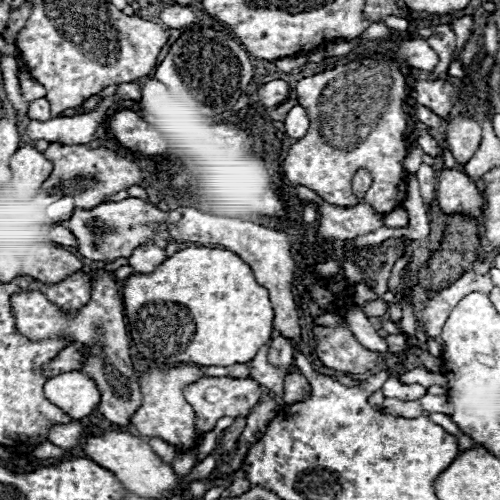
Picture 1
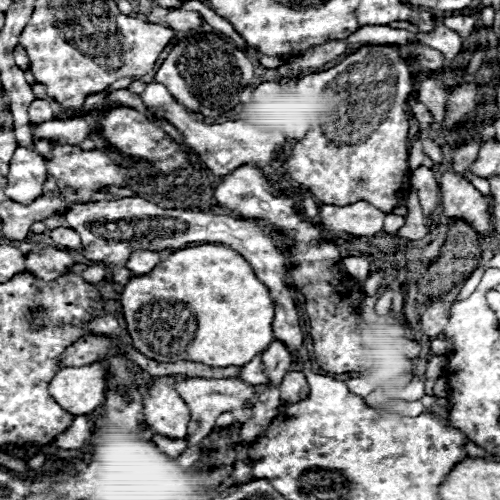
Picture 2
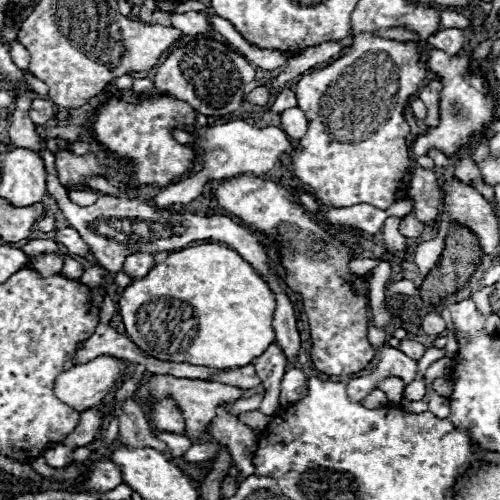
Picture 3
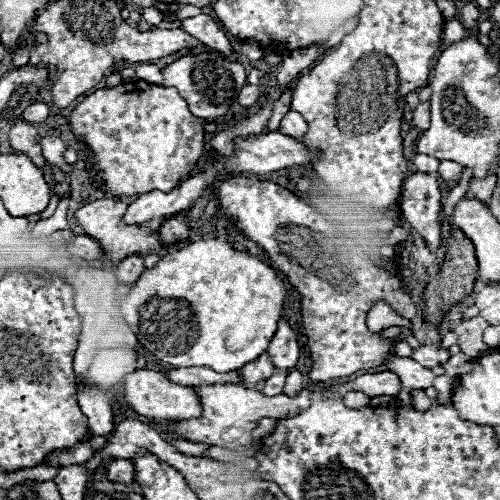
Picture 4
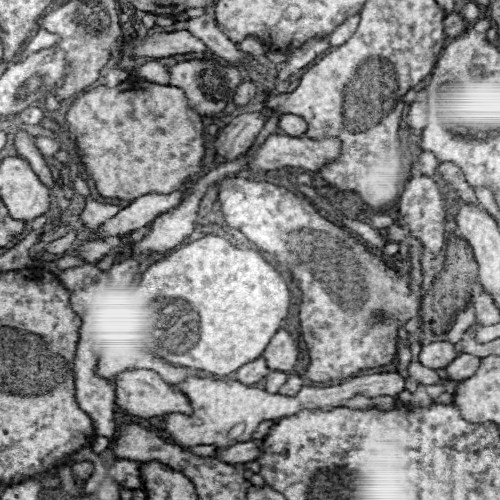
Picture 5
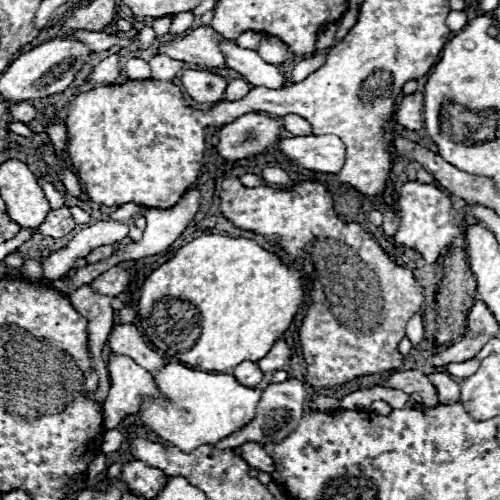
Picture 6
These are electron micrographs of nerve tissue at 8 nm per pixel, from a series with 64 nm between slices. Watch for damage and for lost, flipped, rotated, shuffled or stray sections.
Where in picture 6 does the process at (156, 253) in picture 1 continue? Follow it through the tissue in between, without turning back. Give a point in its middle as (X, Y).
(115, 282)

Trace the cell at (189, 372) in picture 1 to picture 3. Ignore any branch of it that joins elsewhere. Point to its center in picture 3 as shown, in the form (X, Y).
(168, 418)

